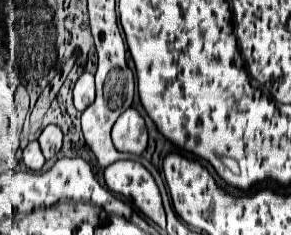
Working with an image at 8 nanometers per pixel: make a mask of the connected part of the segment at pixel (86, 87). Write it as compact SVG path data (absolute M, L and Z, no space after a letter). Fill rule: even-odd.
M83 73L73 85L73 105L77 111L85 111L95 101L95 81L91 73Z

